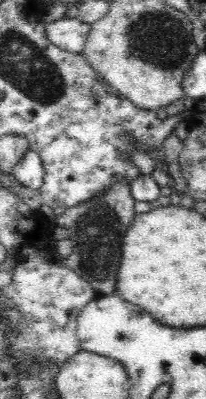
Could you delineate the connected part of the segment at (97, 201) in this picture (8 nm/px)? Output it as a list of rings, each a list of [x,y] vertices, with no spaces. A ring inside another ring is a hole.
[[[130,179],[112,183],[104,192],[100,191],[98,195],[74,207],[60,210],[55,221],[56,225],[67,230],[67,237],[72,245],[71,254],[61,259],[61,262],[103,295],[114,293],[122,253],[121,241],[137,214],[134,211],[135,199],[131,194],[130,183]]]

